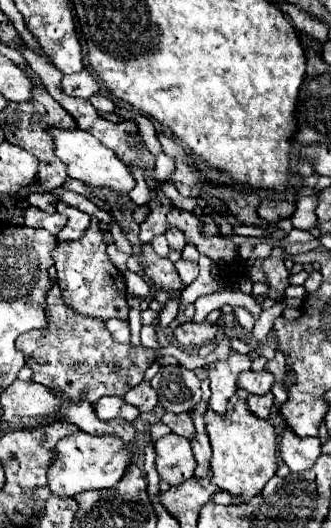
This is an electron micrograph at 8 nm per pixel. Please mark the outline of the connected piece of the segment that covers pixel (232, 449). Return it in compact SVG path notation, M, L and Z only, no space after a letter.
M237 391L231 397L225 417L215 415L213 411L207 411L203 419L205 419L205 431L211 441L211 449L213 449L211 481L221 491L227 491L239 497L237 501L233 501L235 505L247 503L249 499L259 495L259 491L263 491L267 481L277 473L279 453L277 453L277 433L273 425L265 419L255 419L255 415L247 411L245 391Z

